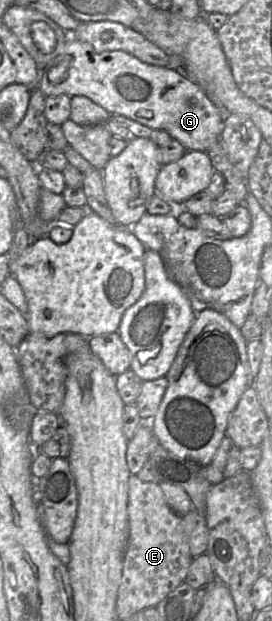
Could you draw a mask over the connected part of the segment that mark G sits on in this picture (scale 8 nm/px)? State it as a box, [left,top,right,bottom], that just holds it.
[39,32,225,151]

